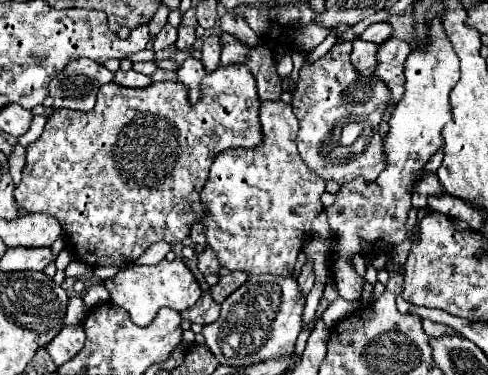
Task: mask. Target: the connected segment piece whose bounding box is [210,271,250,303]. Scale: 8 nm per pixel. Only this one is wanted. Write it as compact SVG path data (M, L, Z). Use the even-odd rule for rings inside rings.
M232 271L230 275L224 275L220 277L220 283L216 287L212 287L212 299L216 303L222 303L224 297L228 297L230 293L234 293L240 285L244 285L248 281L248 273L242 273L242 271Z

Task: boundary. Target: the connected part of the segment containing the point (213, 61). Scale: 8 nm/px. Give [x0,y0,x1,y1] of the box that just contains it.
[202,33,220,71]

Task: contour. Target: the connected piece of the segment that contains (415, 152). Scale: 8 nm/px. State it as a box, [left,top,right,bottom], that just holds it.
[326,15,460,301]

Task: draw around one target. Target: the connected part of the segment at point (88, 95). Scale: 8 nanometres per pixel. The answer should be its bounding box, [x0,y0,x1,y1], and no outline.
[50,59,114,111]

